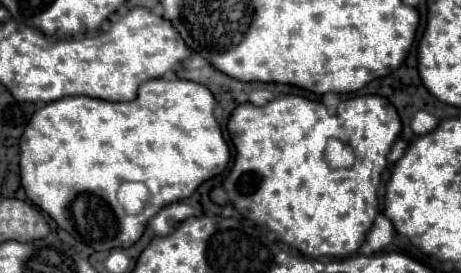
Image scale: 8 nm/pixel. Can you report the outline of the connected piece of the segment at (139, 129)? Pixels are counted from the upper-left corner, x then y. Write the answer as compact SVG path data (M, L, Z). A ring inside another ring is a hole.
M168 72L162 76L162 78L156 78L156 80L148 80L140 86L138 90L138 98L132 100L132 102L106 102L106 100L96 100L96 98L88 98L88 96L68 96L68 98L60 98L56 102L50 102L48 106L40 108L30 124L26 126L24 134L22 134L22 140L20 140L20 176L22 176L22 186L28 194L28 198L40 208L44 210L60 228L64 228L66 232L70 232L76 240L92 246L94 250L116 250L116 248L130 248L134 242L140 240L140 236L144 234L146 230L146 224L152 216L156 216L164 206L172 204L172 202L178 202L182 198L188 198L196 192L196 188L218 176L226 166L228 166L228 160L230 160L230 148L222 136L222 130L214 118L214 106L216 106L216 100L212 96L212 92L206 88L206 86L194 82L191 80L182 79L176 76L174 72ZM122 182L144 182L148 188L150 188L150 198L148 202L144 204L144 212L142 214L136 214L136 216L130 216L122 210L120 202L116 200L116 192L120 188Z

